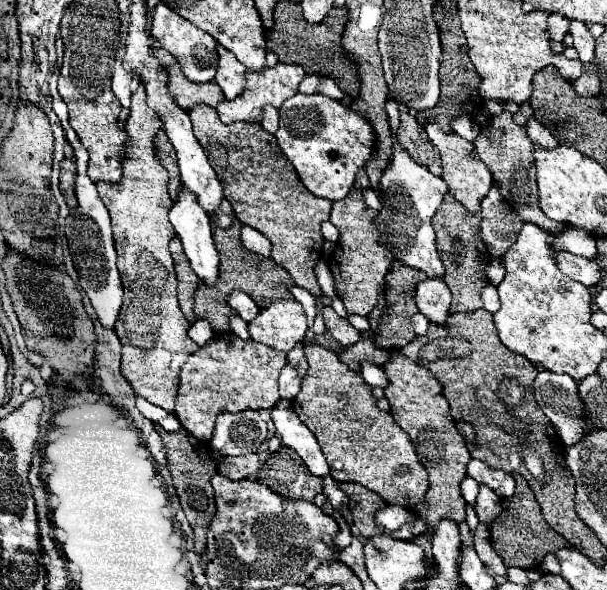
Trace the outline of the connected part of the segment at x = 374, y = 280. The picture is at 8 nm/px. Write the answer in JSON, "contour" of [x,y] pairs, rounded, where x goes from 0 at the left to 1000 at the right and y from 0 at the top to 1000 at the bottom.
{"contour":[[[591,290],[588,307],[578,317],[575,331],[568,337],[549,344],[545,378],[558,388],[562,402],[558,402],[558,412],[542,442],[542,456],[549,463],[552,493],[558,500],[558,507],[565,510],[565,517],[572,520],[572,527],[578,534],[598,534],[598,537],[608,534],[608,527],[618,520],[621,503],[634,483],[634,466],[647,446],[647,432],[628,412],[624,392],[618,385],[621,358],[605,351],[605,344],[598,337],[601,320],[608,320],[608,303],[605,303],[601,290]]]}

